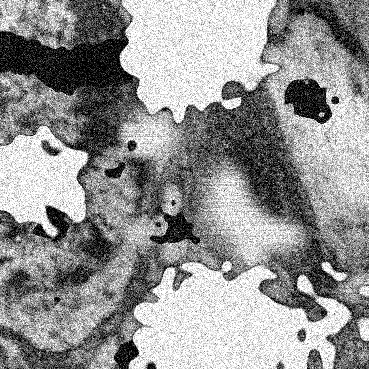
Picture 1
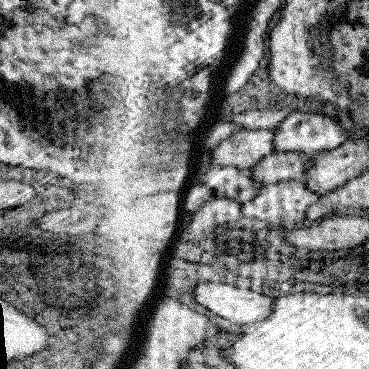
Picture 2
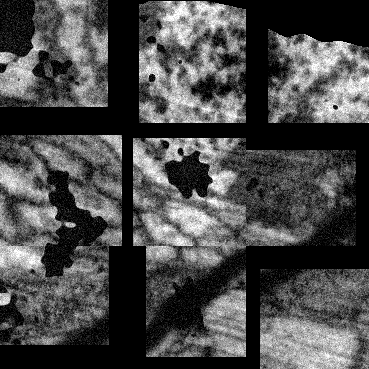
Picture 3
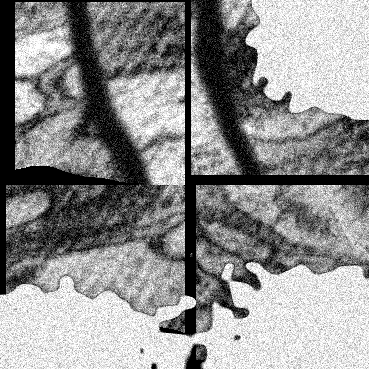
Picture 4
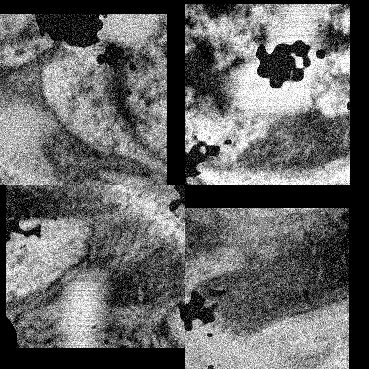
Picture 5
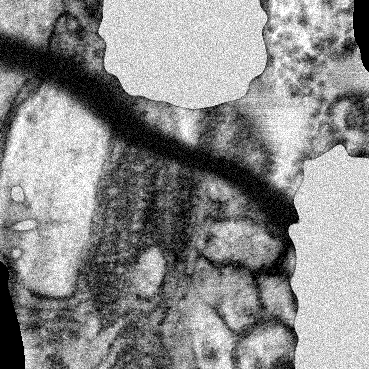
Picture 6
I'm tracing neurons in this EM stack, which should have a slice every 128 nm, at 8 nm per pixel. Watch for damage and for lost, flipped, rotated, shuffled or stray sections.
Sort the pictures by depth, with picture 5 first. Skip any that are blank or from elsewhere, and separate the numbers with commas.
5, 1, 6, 4, 3, 2

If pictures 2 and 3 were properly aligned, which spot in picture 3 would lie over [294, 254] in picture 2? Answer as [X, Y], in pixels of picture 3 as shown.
[75, 296]

